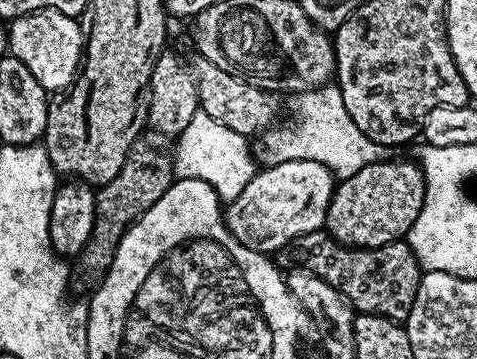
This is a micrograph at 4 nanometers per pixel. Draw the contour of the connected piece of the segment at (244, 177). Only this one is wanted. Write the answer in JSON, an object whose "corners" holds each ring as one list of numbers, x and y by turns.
{"corners":[[198,111,185,131,180,133,173,152,173,174,178,178,202,179,214,187,223,202,232,201,242,193,256,172,255,158,248,153,249,140,230,130,207,113]]}

